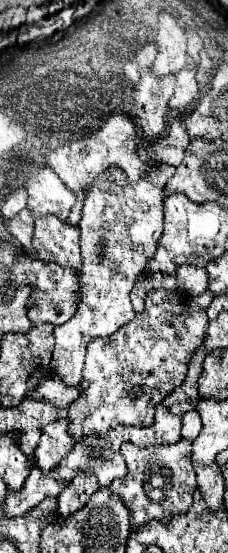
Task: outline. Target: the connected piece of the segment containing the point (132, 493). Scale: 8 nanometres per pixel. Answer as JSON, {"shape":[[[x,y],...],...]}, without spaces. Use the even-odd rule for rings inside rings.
{"shape":[[[183,437],[173,445],[137,449],[133,443],[121,447],[121,455],[127,461],[127,475],[111,483],[111,491],[123,499],[131,511],[131,531],[137,531],[151,519],[169,521],[177,513],[185,513],[193,505],[193,493],[197,489],[195,469],[191,463],[191,443]]]}

